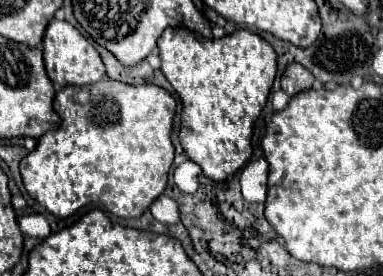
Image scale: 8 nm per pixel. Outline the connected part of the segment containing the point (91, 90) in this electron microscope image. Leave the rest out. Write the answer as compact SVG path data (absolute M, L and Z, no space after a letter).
M100 80L92 86L66 86L54 96L60 126L38 138L36 148L22 158L20 174L26 192L54 216L66 218L88 204L102 204L120 218L138 218L164 192L168 170L174 160L170 140L176 100L160 86L128 86L116 80Z

